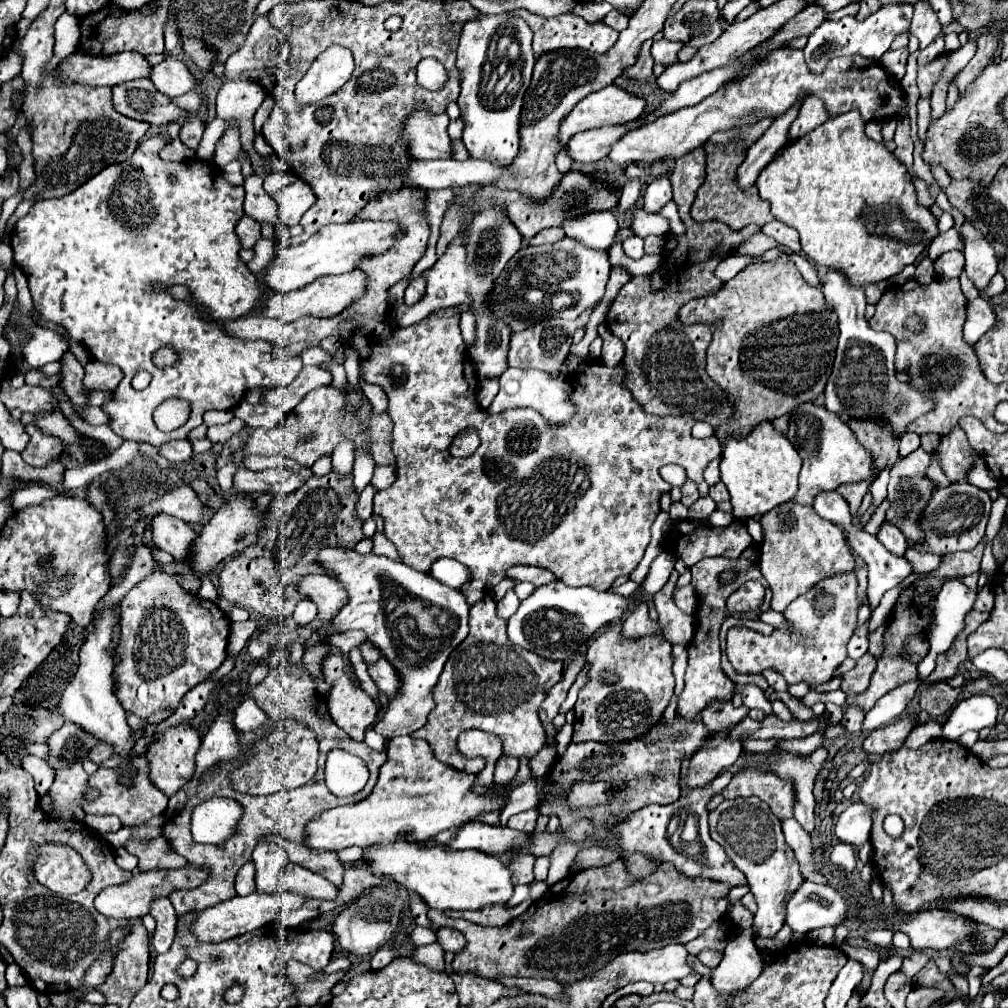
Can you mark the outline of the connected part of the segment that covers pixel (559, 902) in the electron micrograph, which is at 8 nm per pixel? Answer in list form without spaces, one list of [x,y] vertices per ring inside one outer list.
[[[612,862],[568,874],[554,888],[550,886],[524,914],[502,928],[454,920],[440,910],[428,910],[428,916],[436,926],[450,926],[464,934],[464,952],[456,954],[452,962],[458,974],[474,972],[490,980],[498,976],[526,976],[572,984],[604,968],[620,952],[646,952],[698,938],[714,920],[726,914],[730,888],[730,884],[708,878],[688,878],[668,862],[652,876],[634,880],[622,862]]]

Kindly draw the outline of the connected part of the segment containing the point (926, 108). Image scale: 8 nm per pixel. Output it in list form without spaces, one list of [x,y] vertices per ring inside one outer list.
[[[930,98],[918,100],[918,136],[920,140],[924,140],[924,130],[930,124]]]

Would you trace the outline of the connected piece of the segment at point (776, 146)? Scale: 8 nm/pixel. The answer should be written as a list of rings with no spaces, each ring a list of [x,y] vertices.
[[[800,100],[800,104],[796,104],[796,108],[790,108],[788,112],[784,112],[784,116],[778,116],[772,122],[772,126],[764,132],[764,136],[750,146],[746,160],[738,168],[738,184],[742,188],[748,188],[750,184],[754,184],[756,176],[762,172],[762,168],[768,166],[770,160],[776,156],[776,152],[786,146],[788,130],[792,126],[792,122],[796,120],[802,102],[804,100]]]

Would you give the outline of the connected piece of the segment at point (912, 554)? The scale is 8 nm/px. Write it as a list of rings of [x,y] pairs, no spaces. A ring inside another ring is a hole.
[[[910,546],[910,548],[906,550],[904,558],[912,562],[914,572],[932,572],[932,570],[936,570],[936,568],[940,566],[940,560],[942,560],[944,556],[940,556],[940,554],[930,554],[930,552],[920,552],[920,550],[916,550],[916,548]]]

